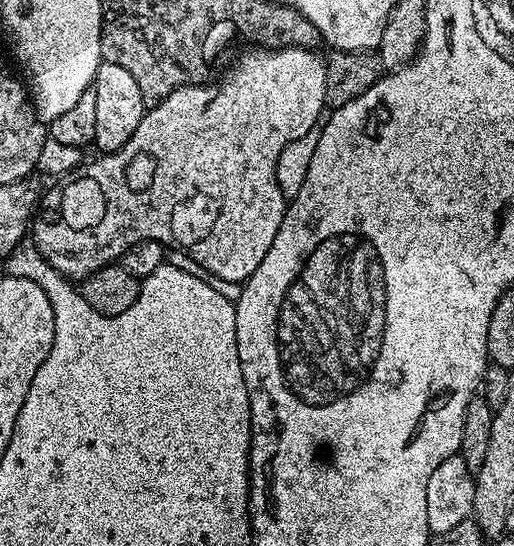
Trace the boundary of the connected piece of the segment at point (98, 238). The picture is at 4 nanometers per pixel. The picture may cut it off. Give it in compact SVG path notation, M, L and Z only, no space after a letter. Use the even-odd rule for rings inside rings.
M267 46L249 48L252 49L242 53L233 62L232 68L225 70L224 77L217 84L193 82L181 88L175 88L166 99L153 103L145 111L142 122L138 122L138 130L134 130L130 142L126 142L122 150L100 154L95 157L97 160L90 162L88 160L80 164L75 171L69 172L59 181L61 184L54 185L45 196L43 193L39 197L38 207L30 221L30 240L32 236L33 242L36 243L35 251L44 256L46 262L50 262L54 270L79 282L85 276L115 265L127 248L143 240L156 240L169 249L182 250L190 254L190 258L194 258L194 262L198 262L198 266L202 266L208 276L226 278L226 282L239 285L243 285L244 281L250 278L250 274L254 274L254 270L262 266L262 258L266 258L266 250L270 250L274 238L278 235L278 226L282 226L286 207L286 198L278 186L276 177L278 158L290 141L294 138L302 138L302 134L311 133L321 123L326 112L324 102L326 66L324 65L325 57L319 56L319 51L310 48L270 48Z

